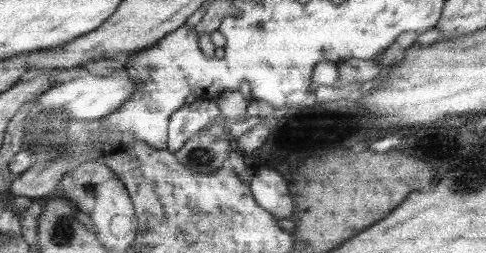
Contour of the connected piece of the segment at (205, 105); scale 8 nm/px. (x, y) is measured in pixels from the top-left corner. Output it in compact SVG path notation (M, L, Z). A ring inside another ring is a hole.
M196 99L191 104L186 103L170 116L165 149L178 151L184 142L214 124L220 114L216 100Z

